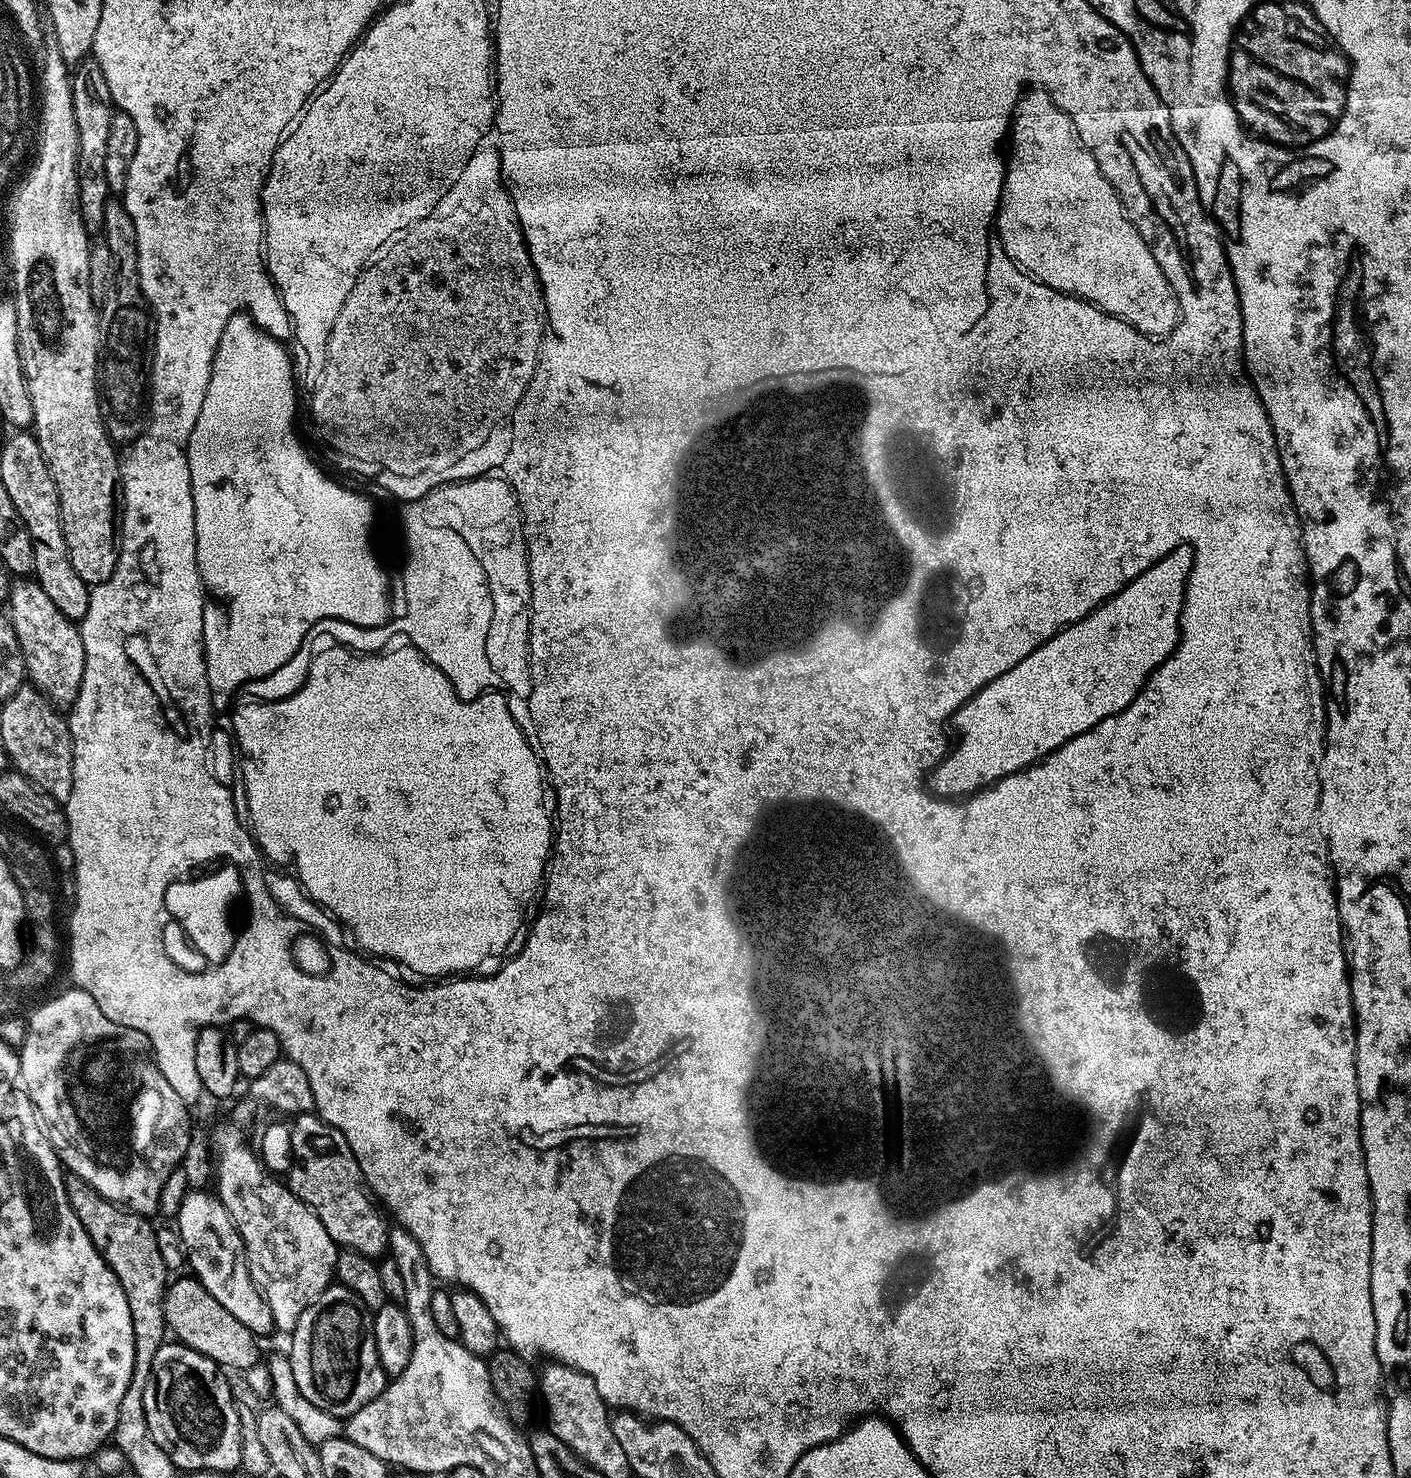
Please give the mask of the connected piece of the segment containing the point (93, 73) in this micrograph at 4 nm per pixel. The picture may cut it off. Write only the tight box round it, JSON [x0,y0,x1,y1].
[70,58,114,230]

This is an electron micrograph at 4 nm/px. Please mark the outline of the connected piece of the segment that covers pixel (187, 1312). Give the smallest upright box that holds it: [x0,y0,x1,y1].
[164,1279,261,1372]

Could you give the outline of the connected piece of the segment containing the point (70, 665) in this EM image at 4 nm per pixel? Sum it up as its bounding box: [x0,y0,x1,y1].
[6,578,86,710]

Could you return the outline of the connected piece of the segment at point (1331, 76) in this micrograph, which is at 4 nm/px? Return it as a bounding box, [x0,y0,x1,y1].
[1234,8,1357,105]

